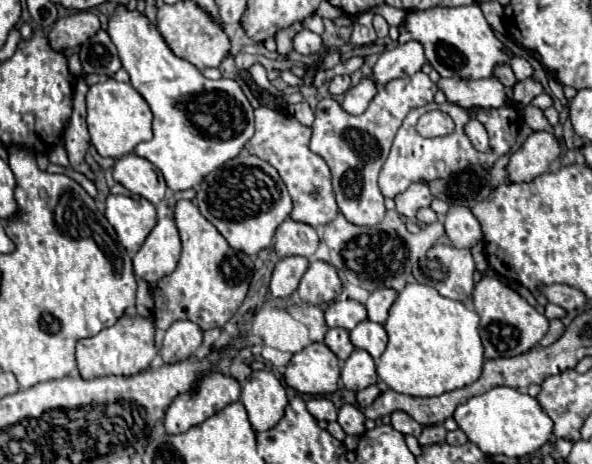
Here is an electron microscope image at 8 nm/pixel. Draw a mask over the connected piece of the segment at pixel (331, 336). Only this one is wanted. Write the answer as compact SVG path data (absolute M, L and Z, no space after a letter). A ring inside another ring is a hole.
M329 328L325 334L325 344L339 358L339 362L345 362L351 356L351 352L355 350L349 340L349 332L343 328Z

